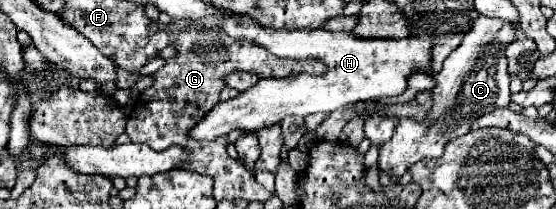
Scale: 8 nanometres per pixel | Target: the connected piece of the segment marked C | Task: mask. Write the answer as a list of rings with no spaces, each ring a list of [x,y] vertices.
[[[478,17],[474,21],[474,27],[464,35],[460,47],[444,61],[442,71],[434,75],[436,87],[430,117],[426,121],[400,119],[392,139],[380,147],[380,173],[386,173],[390,179],[400,179],[416,161],[440,157],[444,153],[444,143],[468,133],[478,115],[510,105],[510,75],[504,47],[514,41],[514,37],[512,23],[490,17]]]

